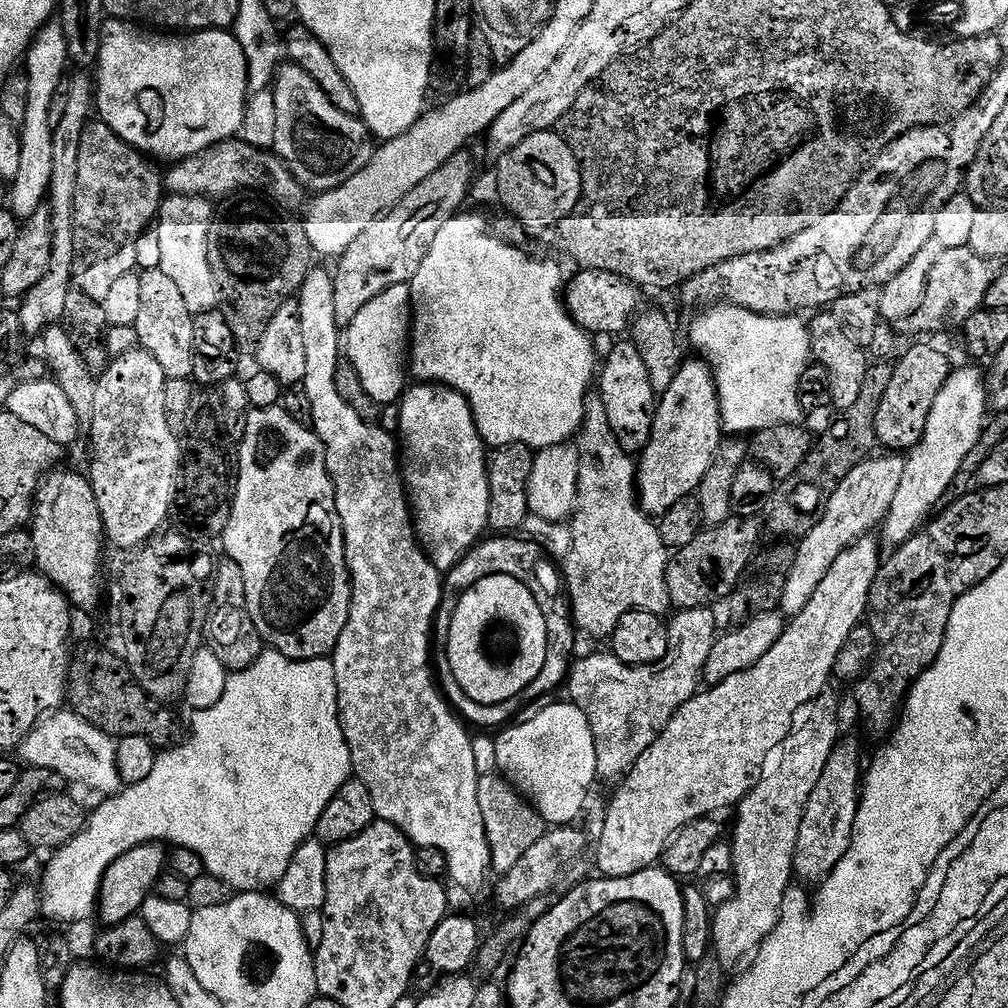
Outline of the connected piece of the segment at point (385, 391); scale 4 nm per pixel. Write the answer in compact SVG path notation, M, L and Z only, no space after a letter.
M412 285L390 286L382 294L362 307L358 316L346 329L346 358L352 363L352 372L362 378L366 394L382 406L395 405L405 395L410 380L410 337L412 335Z

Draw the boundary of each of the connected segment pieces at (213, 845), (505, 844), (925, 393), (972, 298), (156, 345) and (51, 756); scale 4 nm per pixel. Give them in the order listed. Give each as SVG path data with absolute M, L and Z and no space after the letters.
M266 650L246 670L231 673L226 682L226 694L222 694L222 698L218 702L214 702L214 706L196 712L193 717L192 737L189 740L187 737L174 748L161 751L154 762L154 771L150 773L150 778L146 778L146 782L127 785L119 794L105 799L108 801L98 805L96 813L91 813L87 817L87 825L84 830L63 848L58 848L51 853L52 865L45 870L44 881L38 884L40 910L45 921L48 919L57 920L60 924L76 924L79 920L90 919L91 916L93 919L100 899L100 883L109 866L118 858L122 858L122 854L143 844L157 842L194 850L194 854L198 854L198 858L202 858L205 873L222 878L222 882L226 882L237 893L275 889L276 885L280 883L282 874L286 874L286 868L290 866L294 854L307 840L313 839L318 826L318 818L322 818L322 810L326 810L326 806L330 806L334 794L338 794L338 790L353 775L350 746L346 742L344 731L340 725L338 686L334 678L334 666L331 659L291 660L283 656L281 652Z
M499 774L482 776L478 782L478 806L482 810L482 822L486 826L486 838L492 851L492 872L503 874L514 870L522 854L538 842L546 831L546 825L535 808Z
M916 344L912 349L908 348L894 365L890 386L883 395L882 406L878 406L876 442L881 449L884 447L884 450L904 454L915 448L924 437L930 410L934 410L934 398L938 398L938 390L946 386L954 368L948 365L946 353L928 344Z
M946 248L930 270L926 295L922 306L907 320L916 334L938 334L952 328L959 329L979 311L983 305L990 282L1002 274L1004 260L987 260L969 248Z
M149 268L139 273L140 281L142 282L142 310L138 310L138 322L134 325L138 338L140 339L139 347L150 353L154 358L158 358L158 366L162 366L162 370L168 375L169 380L187 380L192 374L192 363L196 357L196 351L194 350L194 314L190 310L190 306L186 306L186 298L182 298L182 294L178 290L178 286L162 269Z
M57 710L41 720L20 745L18 752L19 755L24 755L25 765L54 770L62 774L65 781L72 783L73 780L74 783L81 784L84 788L93 788L96 792L108 792L104 794L121 791L116 740L71 710Z

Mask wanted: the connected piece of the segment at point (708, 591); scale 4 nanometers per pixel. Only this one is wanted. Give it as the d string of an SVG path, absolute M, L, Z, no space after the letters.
M757 517L733 518L717 528L705 527L690 546L679 549L668 561L668 592L677 609L716 606L736 590L748 563L757 555L762 524Z

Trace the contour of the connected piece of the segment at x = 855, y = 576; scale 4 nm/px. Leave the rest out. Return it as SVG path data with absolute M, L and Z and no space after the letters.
M872 534L863 536L845 552L838 554L834 566L826 570L826 578L818 582L818 590L814 590L810 602L806 602L806 607L785 623L784 633L778 642L774 642L774 646L770 646L762 662L742 674L730 674L726 682L697 692L690 702L677 710L654 746L650 746L650 750L638 758L628 775L619 781L620 789L608 804L608 813L600 828L600 841L596 844L596 864L600 867L601 877L626 878L644 868L653 867L663 857L664 847L687 824L715 817L715 812L723 808L735 809L746 794L754 790L764 775L766 758L790 734L794 714L798 714L806 702L817 700L827 689L824 687L828 680L833 679L834 662L838 662L838 654L846 638L850 638L850 630L865 619L870 590L882 563L882 544L874 537Z

